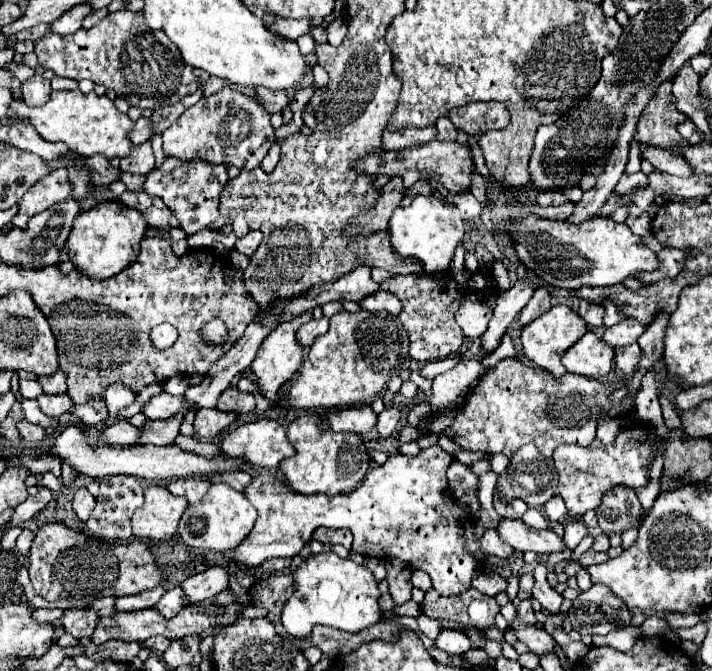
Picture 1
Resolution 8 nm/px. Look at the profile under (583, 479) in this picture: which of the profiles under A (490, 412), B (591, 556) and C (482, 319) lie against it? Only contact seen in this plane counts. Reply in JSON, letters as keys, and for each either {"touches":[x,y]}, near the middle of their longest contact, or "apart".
{"A":{"touches":[573,444]},"B":"apart","C":"apart"}

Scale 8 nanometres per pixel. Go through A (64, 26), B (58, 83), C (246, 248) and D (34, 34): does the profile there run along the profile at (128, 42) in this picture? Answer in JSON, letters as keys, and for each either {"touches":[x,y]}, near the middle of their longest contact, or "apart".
{"A":{"touches":[64,35]},"B":{"touches":[67,77]},"C":"apart","D":{"touches":[42,36]}}

